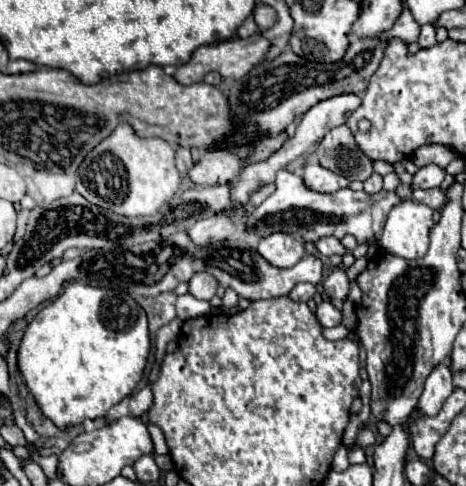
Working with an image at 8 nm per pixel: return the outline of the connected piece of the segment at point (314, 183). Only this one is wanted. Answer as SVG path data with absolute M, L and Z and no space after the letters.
M316 161L306 163L304 173L302 173L302 179L304 179L304 185L308 189L318 191L318 193L334 193L334 191L338 191L342 187L348 187L348 183L350 183L346 177L334 175L332 171L326 171Z

